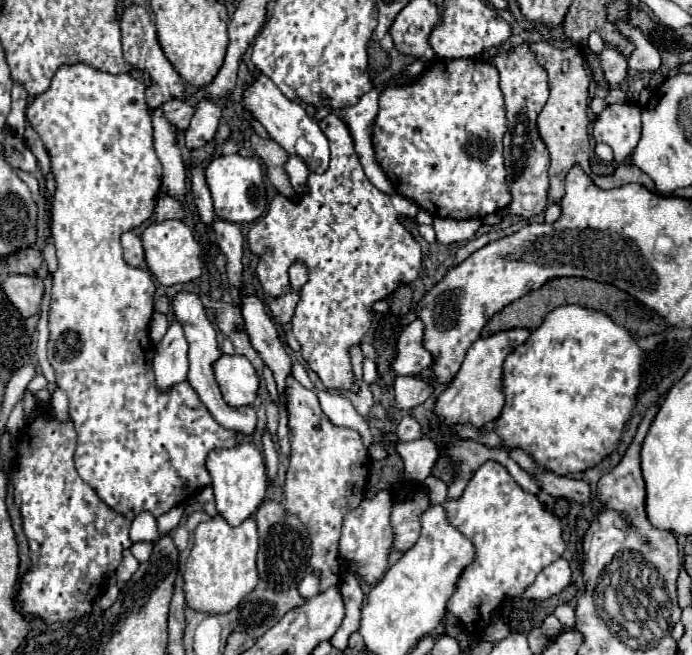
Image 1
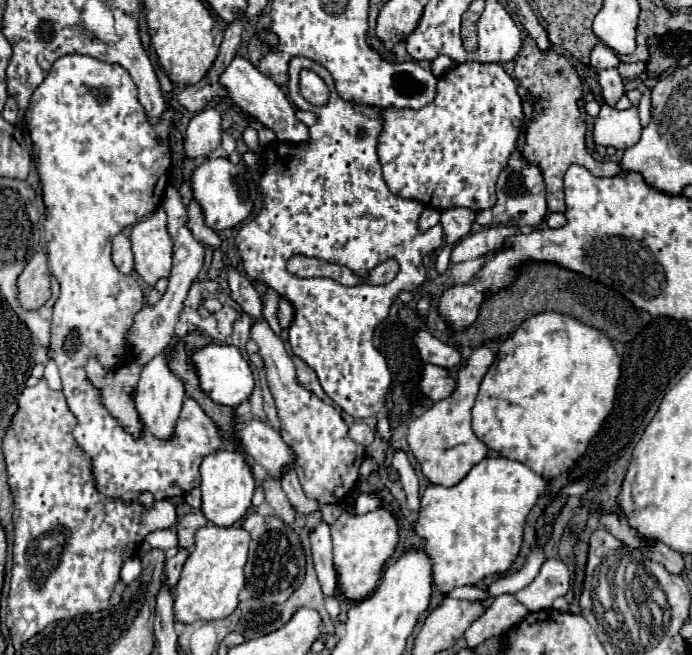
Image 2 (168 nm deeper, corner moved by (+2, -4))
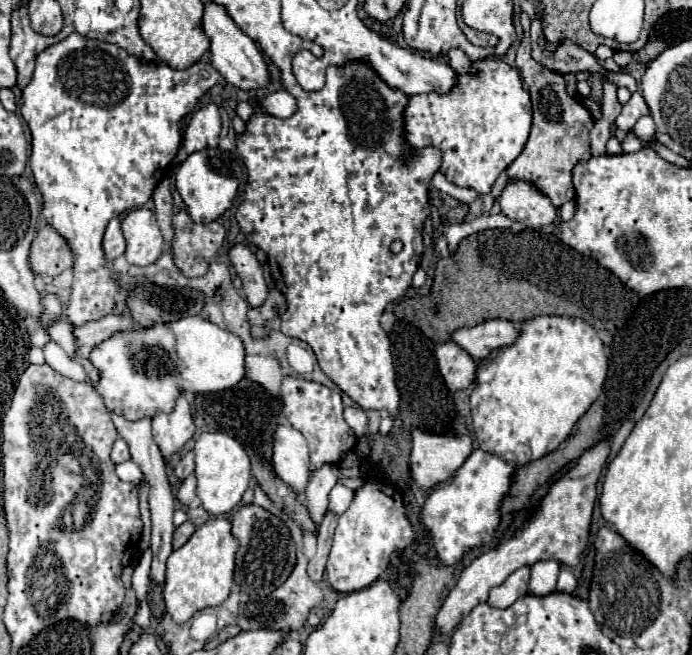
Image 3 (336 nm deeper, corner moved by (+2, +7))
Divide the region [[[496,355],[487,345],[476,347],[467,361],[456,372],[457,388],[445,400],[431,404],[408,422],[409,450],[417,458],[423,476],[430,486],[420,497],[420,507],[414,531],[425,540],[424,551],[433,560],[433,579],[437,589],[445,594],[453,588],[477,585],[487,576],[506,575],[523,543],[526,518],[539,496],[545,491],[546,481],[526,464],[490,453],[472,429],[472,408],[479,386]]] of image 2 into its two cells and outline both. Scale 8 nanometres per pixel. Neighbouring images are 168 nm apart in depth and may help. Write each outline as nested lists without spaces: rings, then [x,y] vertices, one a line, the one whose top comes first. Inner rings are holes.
[[[487,345],[476,347],[467,361],[456,372],[457,388],[445,400],[431,404],[408,422],[409,450],[417,458],[419,468],[429,483],[450,487],[461,482],[473,466],[490,452],[472,429],[472,408],[479,393],[479,386],[496,355]]]
[[[493,453],[475,464],[455,486],[430,484],[420,497],[414,531],[425,540],[424,551],[433,560],[433,579],[437,589],[445,594],[453,588],[477,585],[487,576],[499,578],[506,575],[520,552],[525,520],[545,487],[544,478],[526,464]]]

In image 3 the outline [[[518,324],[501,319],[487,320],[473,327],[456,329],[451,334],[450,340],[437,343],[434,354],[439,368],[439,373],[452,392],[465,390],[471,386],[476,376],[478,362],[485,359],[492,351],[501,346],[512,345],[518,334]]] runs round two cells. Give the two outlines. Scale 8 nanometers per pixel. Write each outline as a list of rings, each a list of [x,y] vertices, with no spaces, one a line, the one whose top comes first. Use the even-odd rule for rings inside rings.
[[[487,320],[473,327],[456,329],[450,340],[479,362],[498,347],[512,345],[517,338],[518,326],[512,321]]]
[[[447,340],[443,344],[437,343],[434,354],[439,373],[447,389],[456,392],[471,386],[476,376],[478,361],[451,340]]]

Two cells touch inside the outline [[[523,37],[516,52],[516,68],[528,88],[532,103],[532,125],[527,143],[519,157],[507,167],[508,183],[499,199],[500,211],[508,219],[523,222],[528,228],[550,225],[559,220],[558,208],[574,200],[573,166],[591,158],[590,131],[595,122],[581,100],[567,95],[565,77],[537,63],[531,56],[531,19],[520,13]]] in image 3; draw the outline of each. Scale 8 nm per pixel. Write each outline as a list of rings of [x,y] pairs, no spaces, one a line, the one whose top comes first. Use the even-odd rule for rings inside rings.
[[[525,12],[520,13],[520,21],[523,37],[516,52],[516,68],[530,94],[532,125],[523,151],[507,167],[505,175],[509,176],[509,180],[530,181],[549,197],[554,207],[559,208],[567,201],[574,200],[573,166],[578,161],[588,161],[591,158],[590,131],[593,130],[595,122],[581,100],[567,95],[563,74],[550,71],[533,59],[530,39],[532,21]]]
[[[509,180],[498,199],[500,211],[508,219],[523,222],[528,228],[538,230],[559,220],[558,208],[530,181]]]

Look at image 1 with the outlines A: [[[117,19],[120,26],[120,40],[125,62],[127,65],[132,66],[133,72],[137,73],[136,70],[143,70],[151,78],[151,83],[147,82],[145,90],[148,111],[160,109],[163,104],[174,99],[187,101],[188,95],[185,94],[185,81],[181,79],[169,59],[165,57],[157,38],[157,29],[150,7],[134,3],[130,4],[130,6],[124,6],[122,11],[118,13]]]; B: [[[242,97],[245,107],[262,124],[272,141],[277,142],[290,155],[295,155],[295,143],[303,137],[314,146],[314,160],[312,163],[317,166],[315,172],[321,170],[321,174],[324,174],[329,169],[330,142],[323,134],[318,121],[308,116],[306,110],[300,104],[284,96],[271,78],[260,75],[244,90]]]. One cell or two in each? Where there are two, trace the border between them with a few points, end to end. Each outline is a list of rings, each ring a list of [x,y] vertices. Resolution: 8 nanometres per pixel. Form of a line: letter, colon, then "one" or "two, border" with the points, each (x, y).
A: one
B: one

